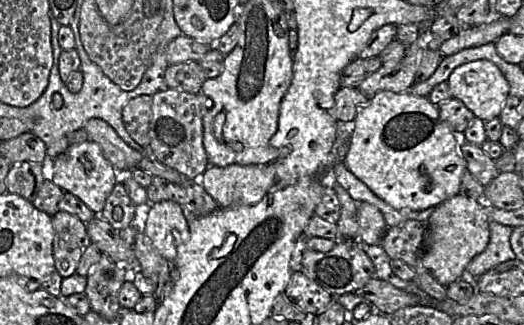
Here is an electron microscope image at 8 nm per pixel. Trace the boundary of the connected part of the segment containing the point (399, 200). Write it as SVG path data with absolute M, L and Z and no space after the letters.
M380 91L366 103L359 105L353 121L353 133L349 150L344 158L346 168L378 198L393 207L394 209L424 210L436 207L444 200L459 194L462 176L467 169L467 163L460 152L461 138L452 130L450 125L441 119L438 107L433 105L428 97L416 96L411 92L394 93L391 91Z

